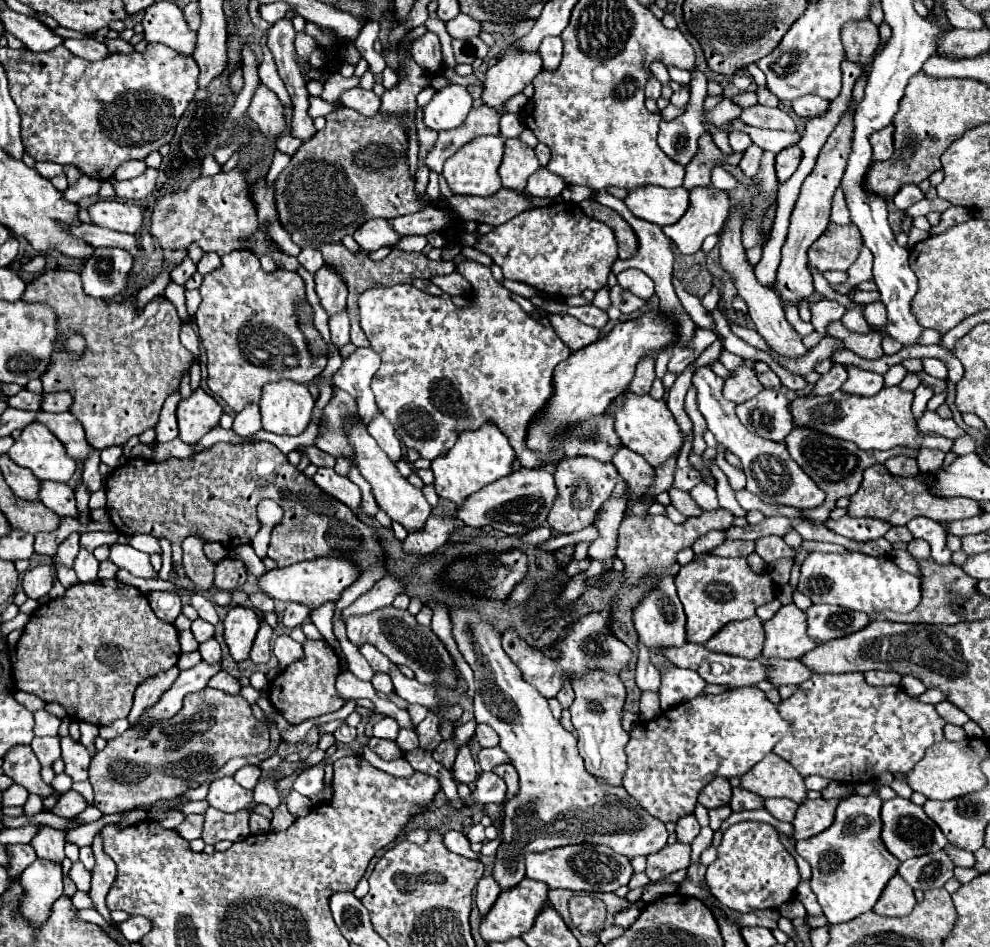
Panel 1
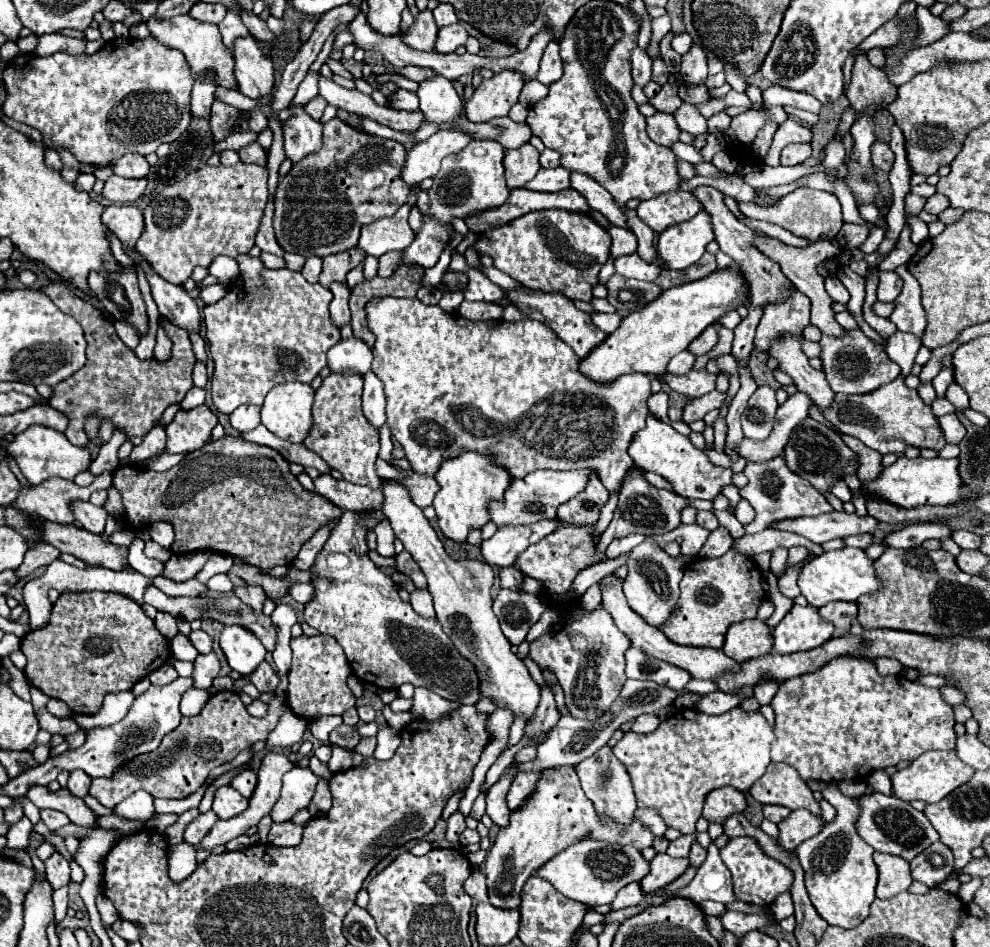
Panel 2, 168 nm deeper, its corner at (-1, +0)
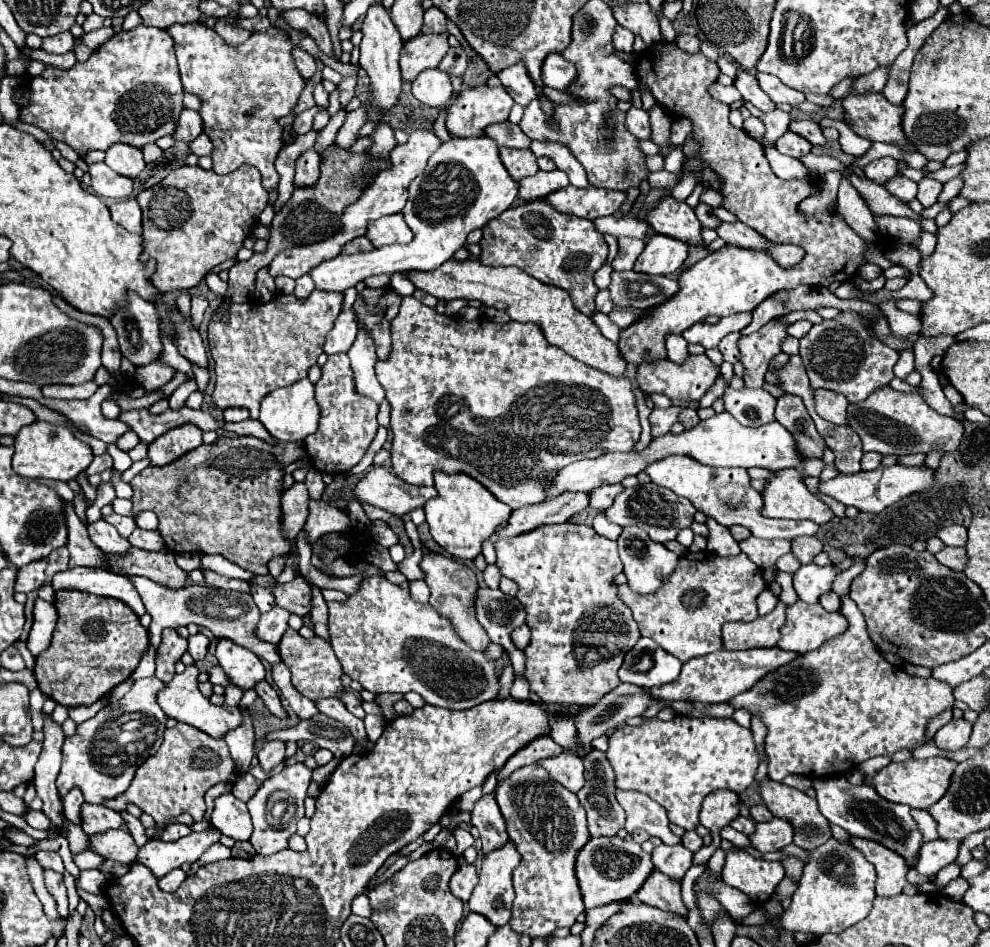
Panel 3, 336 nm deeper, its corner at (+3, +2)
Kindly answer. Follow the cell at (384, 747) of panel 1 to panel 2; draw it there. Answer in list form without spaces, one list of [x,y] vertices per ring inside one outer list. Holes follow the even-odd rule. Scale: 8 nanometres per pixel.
[[[372,736],[372,738],[362,738],[362,740],[360,740],[360,744],[354,748],[354,752],[362,754],[364,758],[368,758],[368,756],[372,756],[372,754],[374,754],[374,748],[376,748],[376,738]]]

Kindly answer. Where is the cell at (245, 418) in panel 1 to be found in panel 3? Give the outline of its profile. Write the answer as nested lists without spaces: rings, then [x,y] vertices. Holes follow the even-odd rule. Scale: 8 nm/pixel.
[[[226,408],[226,410],[224,410],[224,420],[226,420],[226,422],[242,422],[242,420],[246,420],[248,416],[250,416],[250,412],[244,410],[244,408]]]

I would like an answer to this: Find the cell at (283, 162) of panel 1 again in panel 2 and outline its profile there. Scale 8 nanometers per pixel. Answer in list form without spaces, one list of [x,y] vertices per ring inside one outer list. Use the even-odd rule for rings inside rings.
[[[268,200],[266,212],[262,216],[260,230],[258,230],[258,236],[256,236],[256,246],[262,252],[270,252],[270,254],[276,254],[276,256],[283,256],[284,250],[278,246],[276,236],[274,236],[274,230],[272,230],[272,214],[274,214],[274,202]]]

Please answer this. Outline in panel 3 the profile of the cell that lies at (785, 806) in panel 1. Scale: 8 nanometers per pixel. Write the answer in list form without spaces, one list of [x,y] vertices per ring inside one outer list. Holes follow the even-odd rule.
[[[756,804],[756,806],[752,806],[752,808],[750,808],[750,814],[752,814],[752,818],[754,818],[756,822],[768,822],[768,820],[774,818],[772,812],[770,812],[764,804]]]

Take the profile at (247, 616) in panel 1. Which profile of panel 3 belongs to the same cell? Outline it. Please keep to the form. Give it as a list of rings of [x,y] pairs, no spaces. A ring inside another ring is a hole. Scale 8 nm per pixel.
[[[220,638],[216,646],[216,658],[222,670],[230,676],[232,684],[242,690],[254,688],[254,684],[266,676],[262,660],[254,652],[234,644],[232,640]]]

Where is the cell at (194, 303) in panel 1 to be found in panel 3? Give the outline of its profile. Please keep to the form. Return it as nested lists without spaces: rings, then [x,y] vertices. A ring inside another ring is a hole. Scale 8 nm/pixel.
[[[208,274],[204,280],[206,280],[208,288],[210,288],[216,296],[222,296],[222,298],[224,298],[224,294],[228,292],[228,284],[226,284],[226,282],[222,282],[216,274]]]

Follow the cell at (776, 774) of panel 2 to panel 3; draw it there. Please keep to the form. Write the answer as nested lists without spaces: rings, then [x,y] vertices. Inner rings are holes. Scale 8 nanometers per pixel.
[[[764,778],[758,786],[760,786],[758,794],[760,794],[762,802],[766,804],[766,808],[776,818],[788,818],[792,822],[792,826],[794,826],[794,844],[798,844],[804,850],[812,850],[812,848],[818,848],[820,844],[824,844],[832,836],[830,834],[830,824],[828,824],[828,820],[824,820],[824,816],[818,810],[818,804],[816,804],[814,798],[808,798],[804,792],[800,792],[796,788],[790,788],[782,782],[770,780],[770,778]]]

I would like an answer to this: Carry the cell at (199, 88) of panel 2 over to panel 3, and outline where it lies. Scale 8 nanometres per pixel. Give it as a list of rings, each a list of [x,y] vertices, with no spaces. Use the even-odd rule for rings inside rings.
[[[184,108],[184,110],[180,112],[178,128],[176,128],[174,138],[176,138],[176,140],[184,140],[184,142],[192,142],[202,130],[204,130],[204,122],[202,122],[202,118],[200,118],[200,112],[198,112],[198,110]]]

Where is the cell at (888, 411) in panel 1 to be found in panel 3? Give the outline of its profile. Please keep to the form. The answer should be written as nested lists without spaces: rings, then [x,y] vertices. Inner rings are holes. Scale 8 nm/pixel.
[[[890,386],[878,388],[866,400],[858,404],[848,404],[848,426],[860,436],[864,452],[880,452],[880,454],[928,454],[934,448],[944,452],[952,452],[964,434],[962,422],[950,416],[942,416],[932,410],[924,398],[916,392],[898,392]]]

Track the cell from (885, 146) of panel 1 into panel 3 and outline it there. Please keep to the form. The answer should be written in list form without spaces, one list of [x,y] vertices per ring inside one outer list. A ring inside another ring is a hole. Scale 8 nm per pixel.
[[[880,158],[880,160],[874,160],[870,162],[866,168],[864,168],[864,174],[872,180],[872,182],[886,182],[890,178],[894,178],[898,174],[898,168],[896,168],[896,160],[894,158]]]

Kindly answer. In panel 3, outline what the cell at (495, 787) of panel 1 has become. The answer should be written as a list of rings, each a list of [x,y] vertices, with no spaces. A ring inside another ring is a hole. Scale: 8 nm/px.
[[[622,682],[612,692],[608,692],[598,704],[582,708],[576,716],[578,744],[584,750],[592,750],[592,740],[616,730],[626,718],[642,716],[652,702],[648,688]]]

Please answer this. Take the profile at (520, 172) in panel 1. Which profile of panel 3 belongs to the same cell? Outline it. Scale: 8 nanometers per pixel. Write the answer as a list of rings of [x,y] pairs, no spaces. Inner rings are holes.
[[[500,148],[502,164],[506,166],[508,174],[518,182],[526,176],[532,176],[538,172],[536,156],[530,150],[518,150],[518,148]]]

